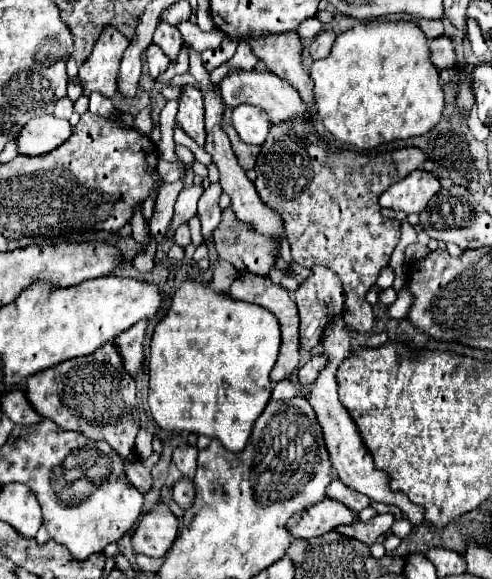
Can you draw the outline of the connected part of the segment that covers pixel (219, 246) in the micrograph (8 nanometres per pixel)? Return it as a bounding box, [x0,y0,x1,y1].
[214,208,276,276]

